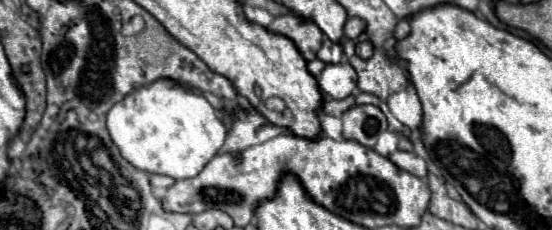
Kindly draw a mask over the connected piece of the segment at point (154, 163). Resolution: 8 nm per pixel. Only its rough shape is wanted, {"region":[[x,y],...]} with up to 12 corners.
{"region":[[158,78],[114,104],[108,130],[134,168],[176,180],[218,154],[208,98]]}

